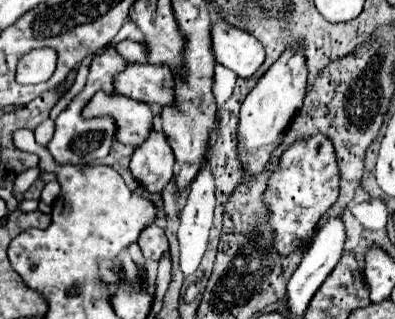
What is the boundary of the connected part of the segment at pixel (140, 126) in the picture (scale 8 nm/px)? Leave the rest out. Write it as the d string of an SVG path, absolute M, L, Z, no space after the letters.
M97 92L91 102L85 106L83 116L113 116L117 122L117 140L121 144L129 144L137 148L155 128L155 114L147 104L137 102L125 96L109 96L105 92Z

